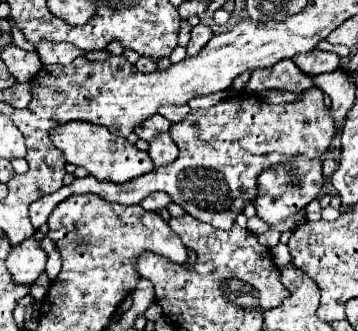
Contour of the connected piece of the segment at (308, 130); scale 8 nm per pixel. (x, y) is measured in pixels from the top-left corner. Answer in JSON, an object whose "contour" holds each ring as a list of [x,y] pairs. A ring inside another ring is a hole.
{"contour":[[[312,87],[304,91],[302,101],[296,101],[294,105],[266,105],[256,95],[238,93],[210,109],[190,111],[186,119],[170,127],[170,135],[180,149],[176,161],[154,167],[150,173],[122,185],[98,181],[90,175],[84,179],[74,179],[74,183],[64,185],[56,193],[34,201],[30,205],[30,221],[34,229],[40,229],[48,221],[48,215],[54,211],[54,207],[74,193],[96,193],[106,201],[134,205],[140,203],[146,195],[162,191],[168,193],[170,199],[178,203],[188,215],[228,231],[234,225],[236,215],[254,201],[258,193],[256,177],[264,169],[296,155],[320,157],[330,149],[336,125],[322,97],[324,93],[318,87]]]}

